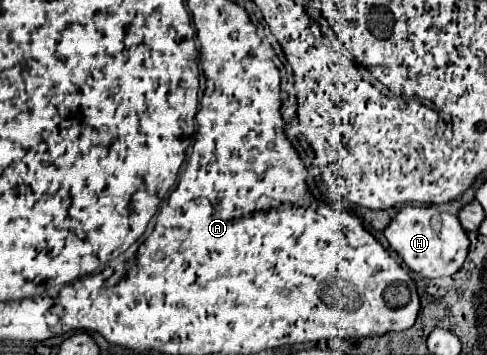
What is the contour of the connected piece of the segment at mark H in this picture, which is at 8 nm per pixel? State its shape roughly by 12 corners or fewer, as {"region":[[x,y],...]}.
{"region":[[403,206],[383,236],[415,274],[453,276],[469,252],[457,216]]}

